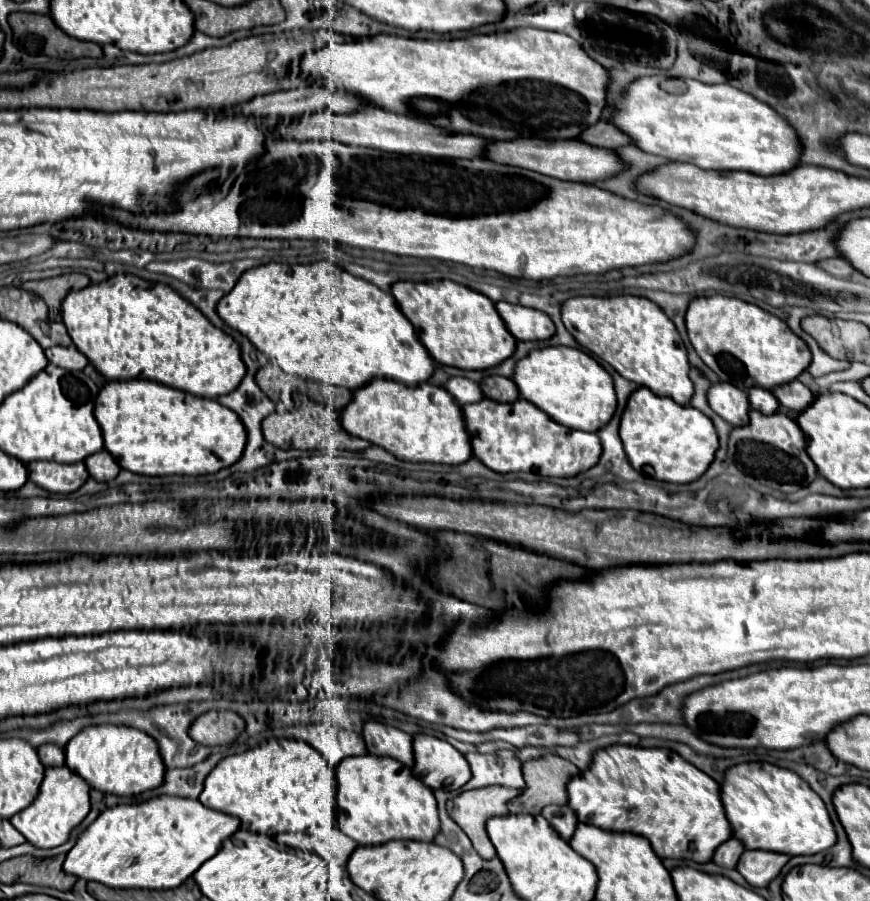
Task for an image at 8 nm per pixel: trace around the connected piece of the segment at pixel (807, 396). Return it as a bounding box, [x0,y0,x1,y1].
[773,380,815,412]

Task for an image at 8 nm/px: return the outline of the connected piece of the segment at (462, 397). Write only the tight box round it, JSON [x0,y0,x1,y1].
[445,376,483,406]

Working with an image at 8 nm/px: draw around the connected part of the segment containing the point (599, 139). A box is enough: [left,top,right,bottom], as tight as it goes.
[579,120,629,148]

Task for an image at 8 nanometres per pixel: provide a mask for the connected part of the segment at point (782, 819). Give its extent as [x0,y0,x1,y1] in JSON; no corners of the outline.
[721,762,837,856]

